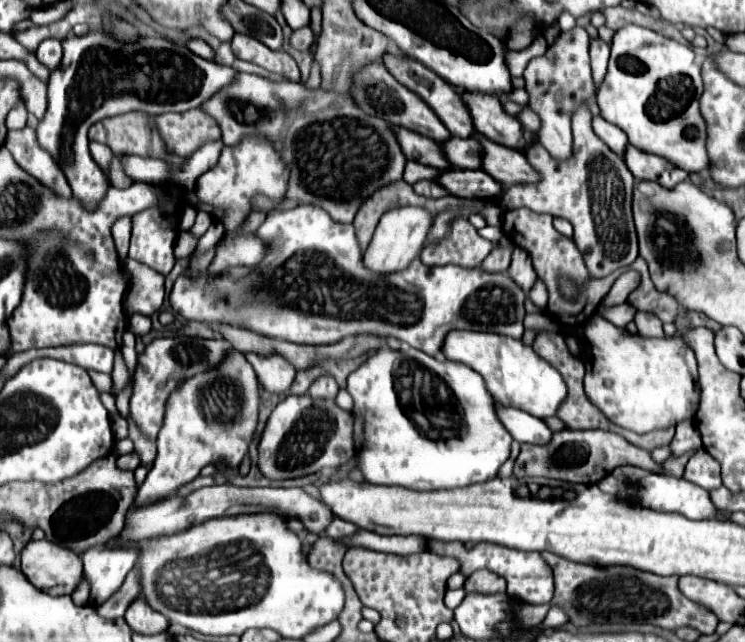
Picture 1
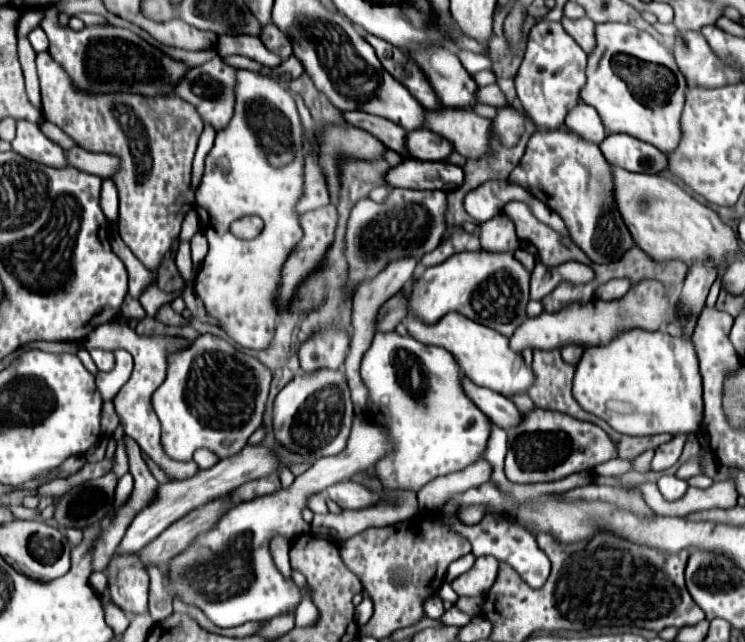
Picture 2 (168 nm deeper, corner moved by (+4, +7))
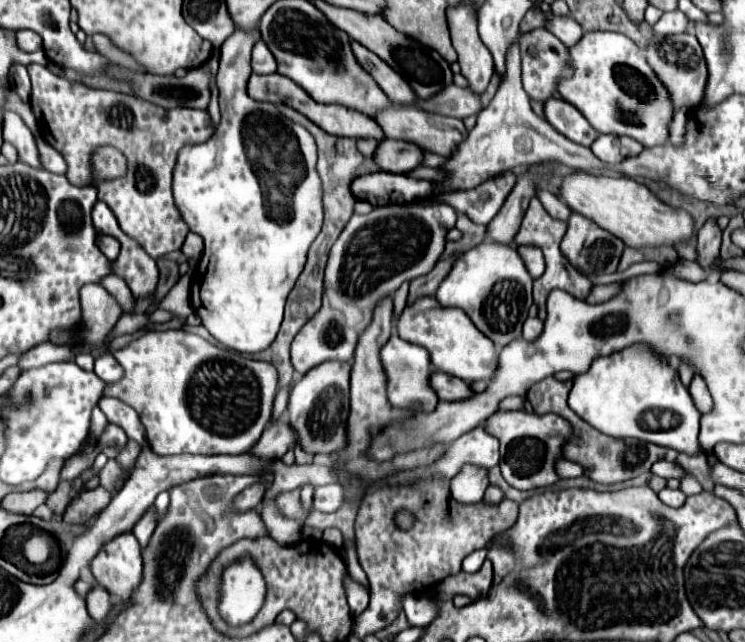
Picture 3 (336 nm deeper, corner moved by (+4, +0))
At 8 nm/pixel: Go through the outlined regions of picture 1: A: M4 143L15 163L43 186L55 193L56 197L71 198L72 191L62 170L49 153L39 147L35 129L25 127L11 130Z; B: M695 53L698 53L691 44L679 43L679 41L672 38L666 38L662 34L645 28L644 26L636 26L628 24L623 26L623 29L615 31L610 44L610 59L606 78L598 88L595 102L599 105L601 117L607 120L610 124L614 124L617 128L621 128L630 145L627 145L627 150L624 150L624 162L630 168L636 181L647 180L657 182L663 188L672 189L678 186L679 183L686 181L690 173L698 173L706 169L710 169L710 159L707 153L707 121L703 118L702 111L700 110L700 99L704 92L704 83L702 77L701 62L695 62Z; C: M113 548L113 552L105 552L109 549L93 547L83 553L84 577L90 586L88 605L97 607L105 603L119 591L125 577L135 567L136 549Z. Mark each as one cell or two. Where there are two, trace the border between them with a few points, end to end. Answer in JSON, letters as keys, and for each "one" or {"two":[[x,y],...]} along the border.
{"A":"one","B":{"two":[[630,145],[632,144],[644,151],[666,157],[689,173]]},"C":"one"}

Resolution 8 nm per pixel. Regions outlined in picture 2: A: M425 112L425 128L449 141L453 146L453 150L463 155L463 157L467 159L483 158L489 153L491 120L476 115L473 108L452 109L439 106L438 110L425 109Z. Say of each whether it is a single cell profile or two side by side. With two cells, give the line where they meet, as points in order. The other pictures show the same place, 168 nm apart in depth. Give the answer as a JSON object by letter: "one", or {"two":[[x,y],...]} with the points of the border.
{"A":"one"}

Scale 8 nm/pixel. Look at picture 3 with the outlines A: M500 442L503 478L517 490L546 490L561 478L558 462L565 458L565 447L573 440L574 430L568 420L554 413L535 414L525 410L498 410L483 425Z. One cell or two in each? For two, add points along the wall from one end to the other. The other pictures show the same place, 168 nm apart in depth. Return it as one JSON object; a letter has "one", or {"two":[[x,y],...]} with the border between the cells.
{"A":"one"}

